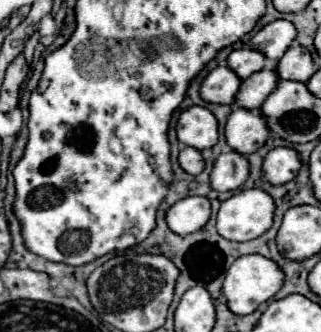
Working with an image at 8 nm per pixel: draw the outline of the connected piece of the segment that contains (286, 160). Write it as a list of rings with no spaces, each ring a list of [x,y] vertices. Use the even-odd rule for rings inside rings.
[[[274,148],[264,156],[262,162],[262,180],[280,186],[292,180],[292,176],[300,170],[298,152],[292,148]]]

